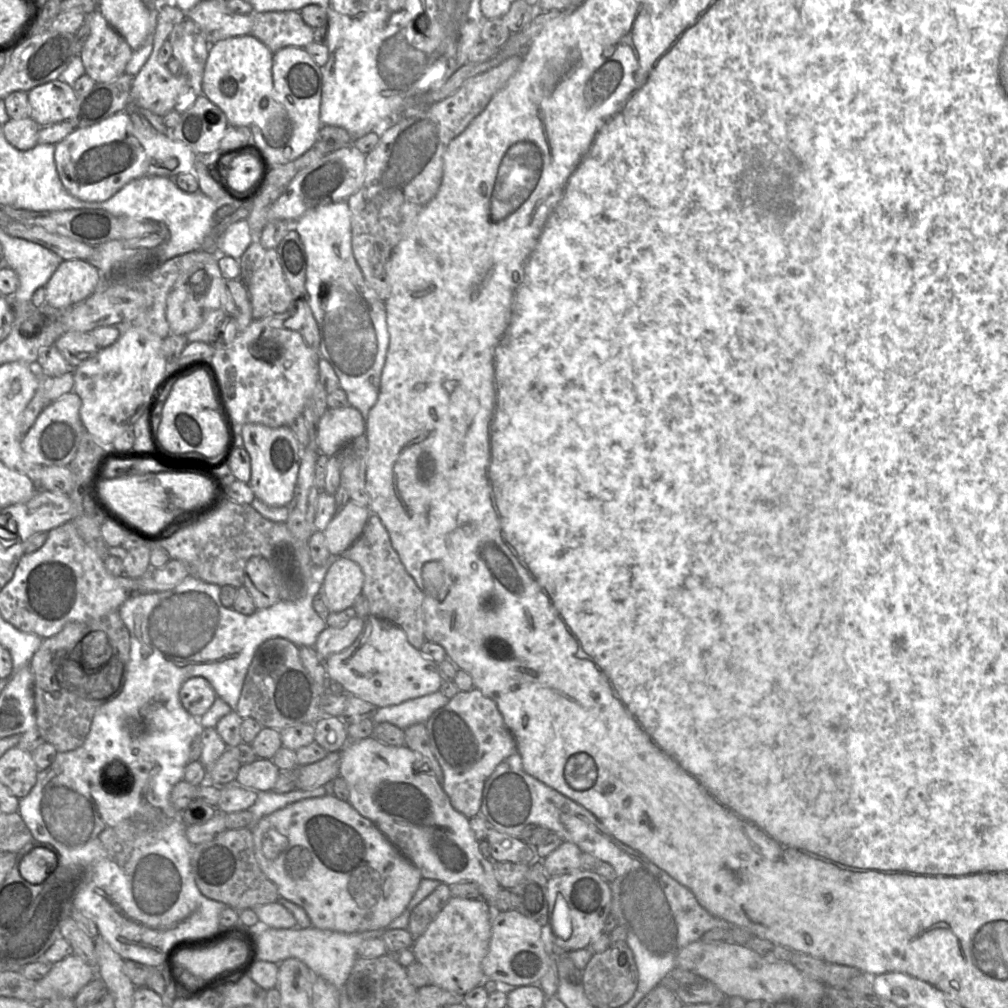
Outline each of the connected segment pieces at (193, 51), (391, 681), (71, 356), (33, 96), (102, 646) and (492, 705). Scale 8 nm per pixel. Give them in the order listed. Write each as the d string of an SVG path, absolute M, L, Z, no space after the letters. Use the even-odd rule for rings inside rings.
M188 17L174 27L168 39L173 48L173 57L183 65L191 88L200 91L210 44L198 26Z
M369 615L354 643L325 661L326 674L342 684L346 694L362 697L378 708L397 705L434 692L443 682L438 663L413 647L402 628Z
M67 332L61 335L55 346L72 366L77 367L100 349L90 332Z
M57 79L31 89L28 101L30 117L42 127L70 120L77 95L72 86Z
M118 610L110 611L88 622L68 623L56 635L43 639L29 662L33 673L36 727L45 742L53 745L57 752L72 751L83 745L98 707L104 701L114 697L123 686L129 652L129 631Z
M476 688L469 691L459 691L453 698L449 699L445 706L431 715L426 722L426 729L431 750L443 772L442 788L449 797L451 805L468 819L479 815L486 780L498 764L517 753L516 740L504 723L496 703Z

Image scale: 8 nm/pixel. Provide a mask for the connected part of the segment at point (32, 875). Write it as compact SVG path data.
M32 842L31 847L20 862L20 873L27 881L40 883L58 868L59 856L46 844Z

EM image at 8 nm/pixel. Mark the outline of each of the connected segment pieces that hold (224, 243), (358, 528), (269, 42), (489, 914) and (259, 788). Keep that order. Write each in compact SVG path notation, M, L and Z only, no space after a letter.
M245 219L230 224L217 238L212 248L220 255L240 259L245 250L253 242L253 235Z
M353 501L337 511L323 532L331 556L342 555L358 539L370 514L369 507Z
M273 11L255 13L254 26L251 35L264 43L275 53L285 47L304 48L314 42L314 29L309 27L298 11Z
M482 898L449 899L412 945L416 960L428 969L432 984L461 997L478 985L483 985L485 974L482 963L489 948L494 913Z
M256 759L240 767L235 781L257 792L272 791L280 770L271 759Z

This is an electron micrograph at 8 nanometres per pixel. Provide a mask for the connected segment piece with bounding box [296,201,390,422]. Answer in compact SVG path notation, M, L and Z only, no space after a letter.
M347 201L329 204L304 214L296 222L296 231L307 255L306 290L309 305L320 331L320 356L333 367L350 405L362 414L365 422L376 404L389 348L385 302L367 284L352 251L350 209Z

